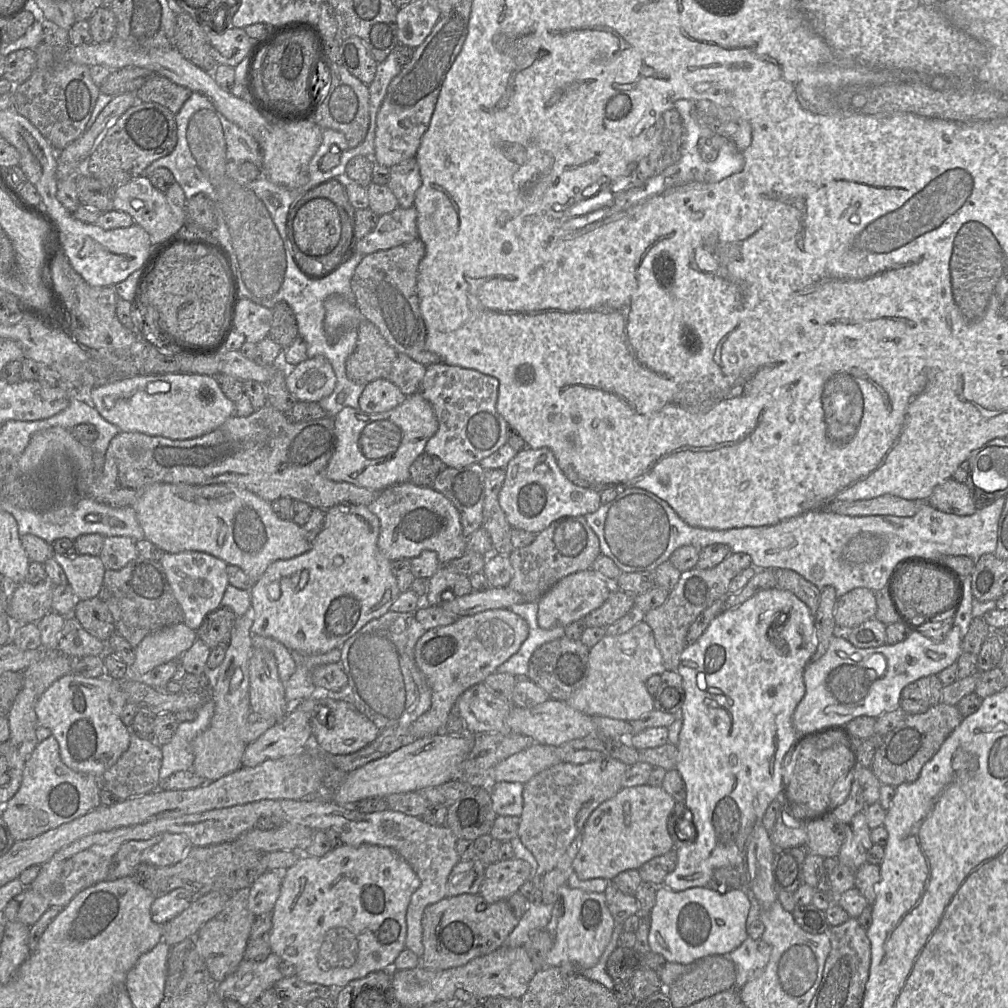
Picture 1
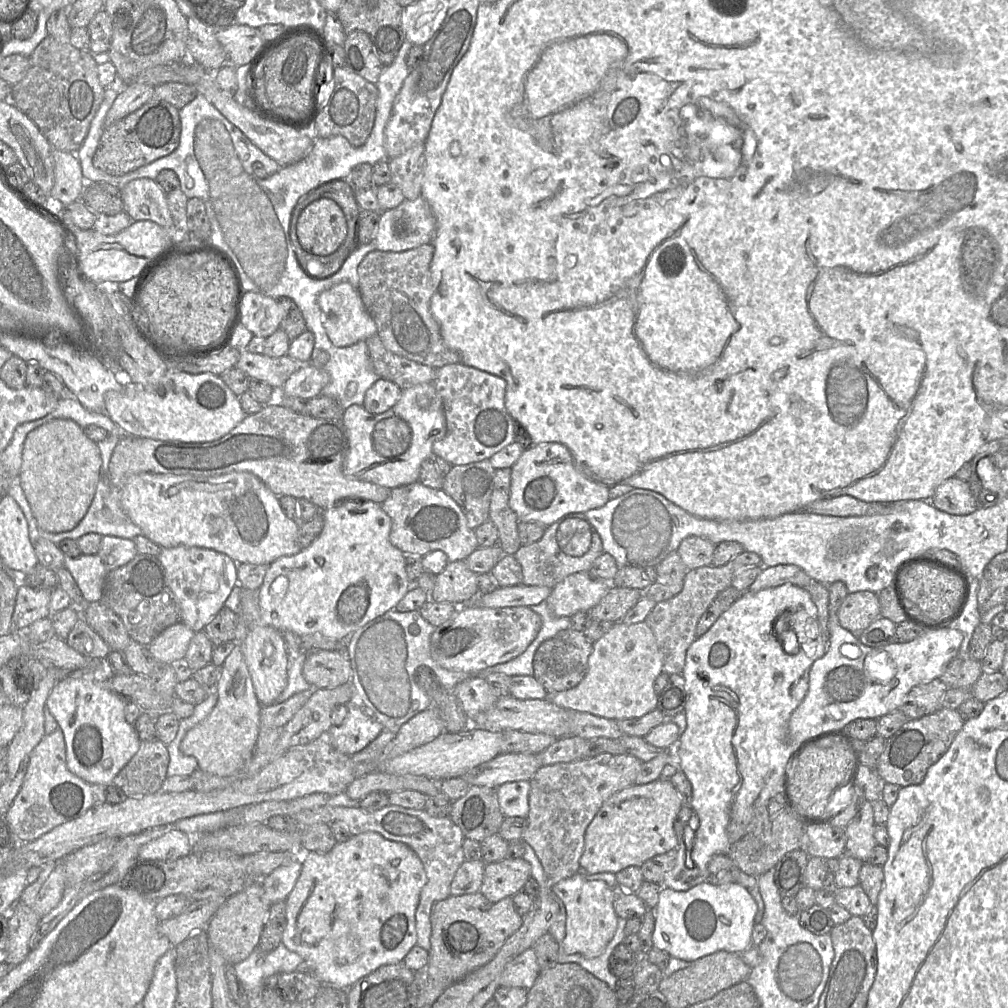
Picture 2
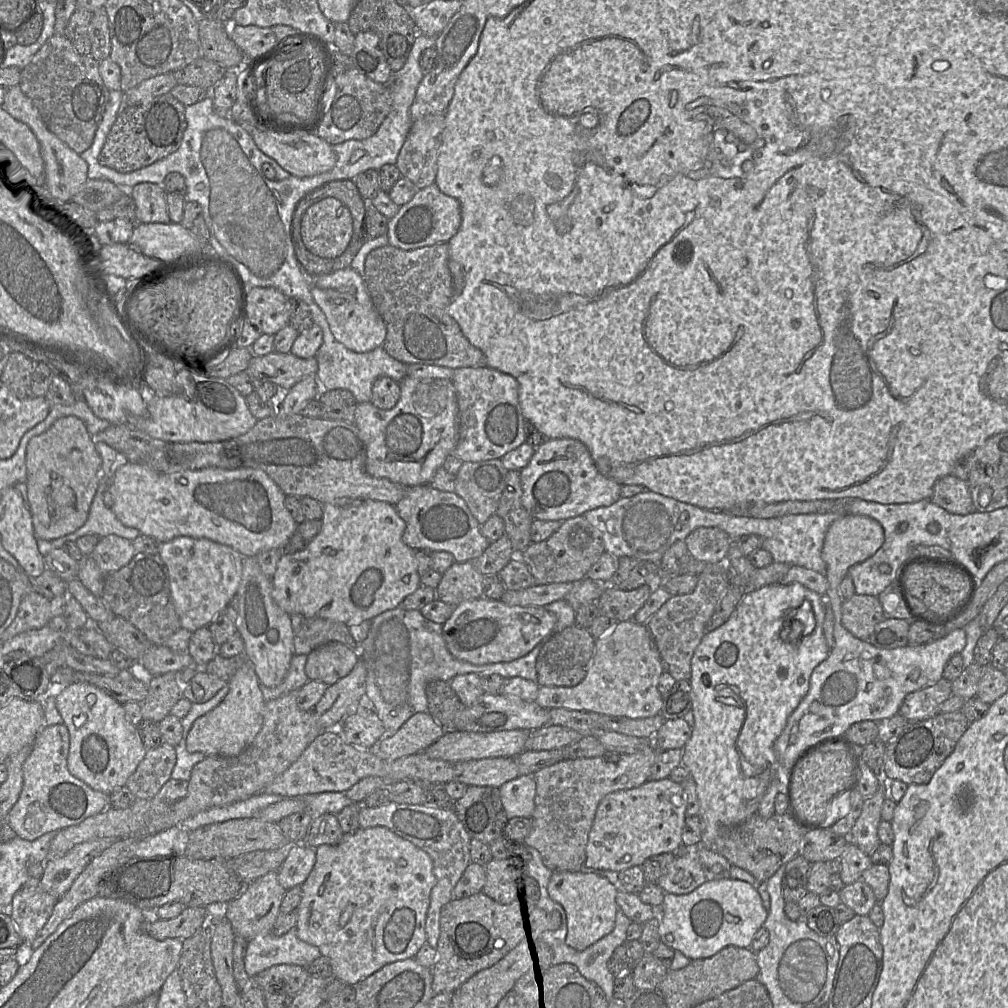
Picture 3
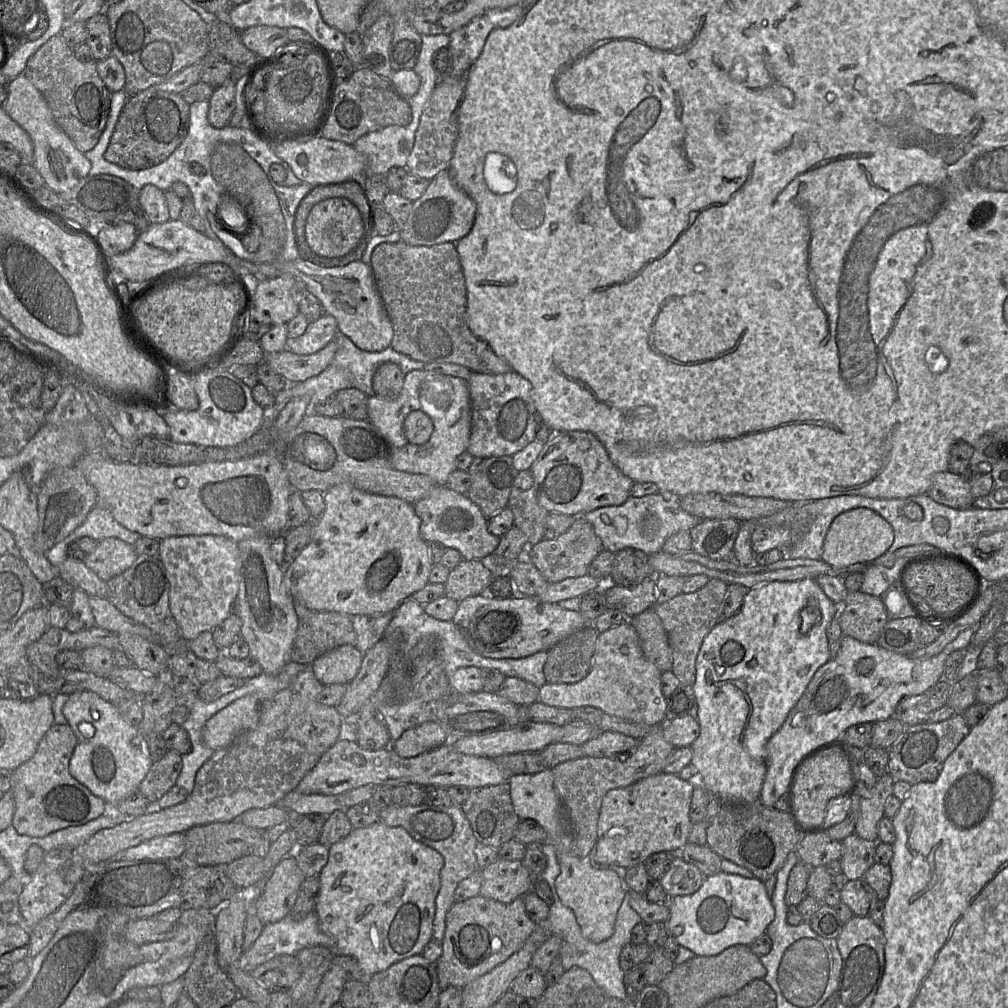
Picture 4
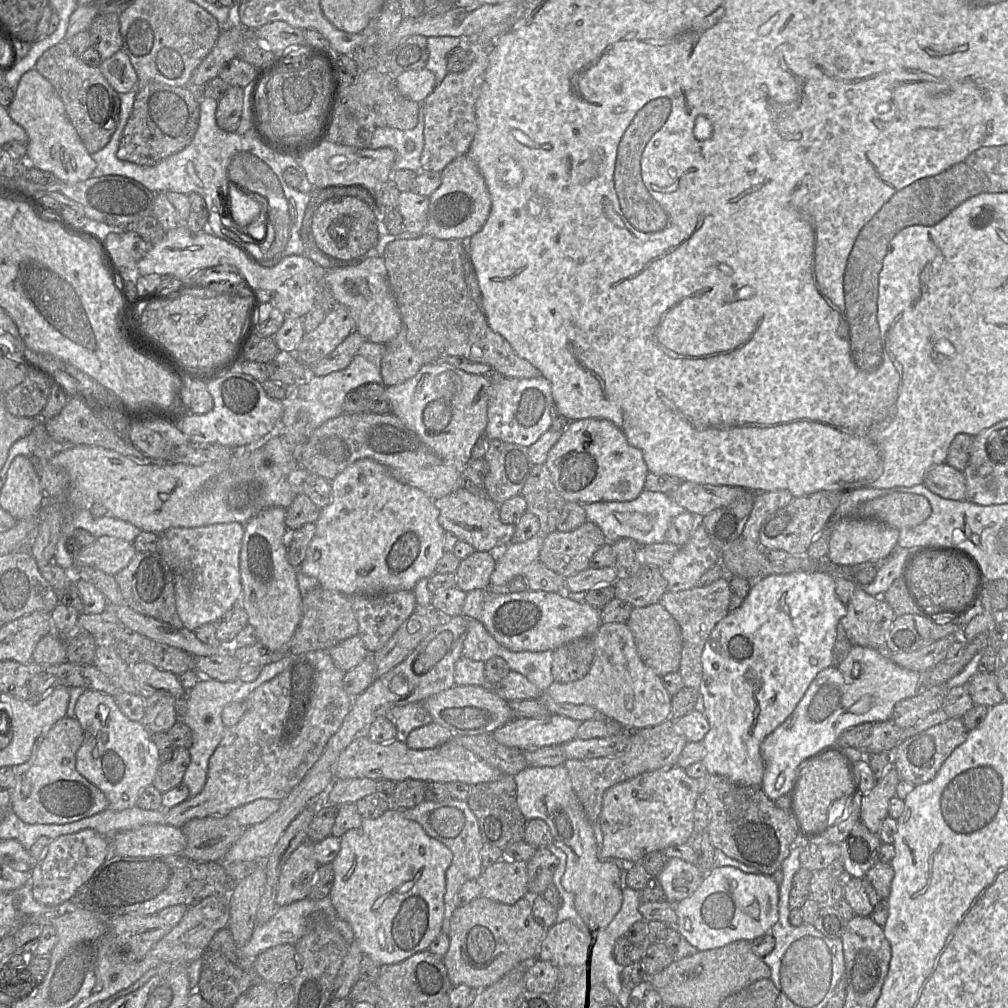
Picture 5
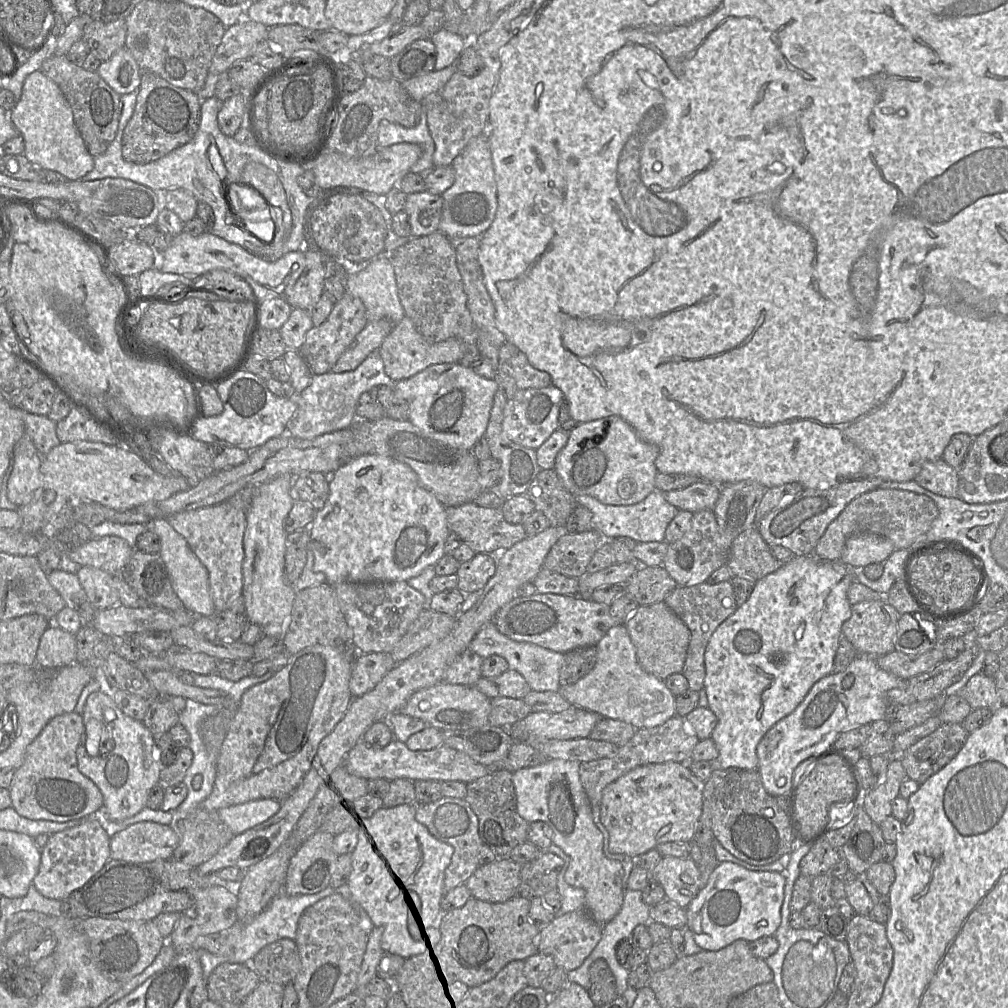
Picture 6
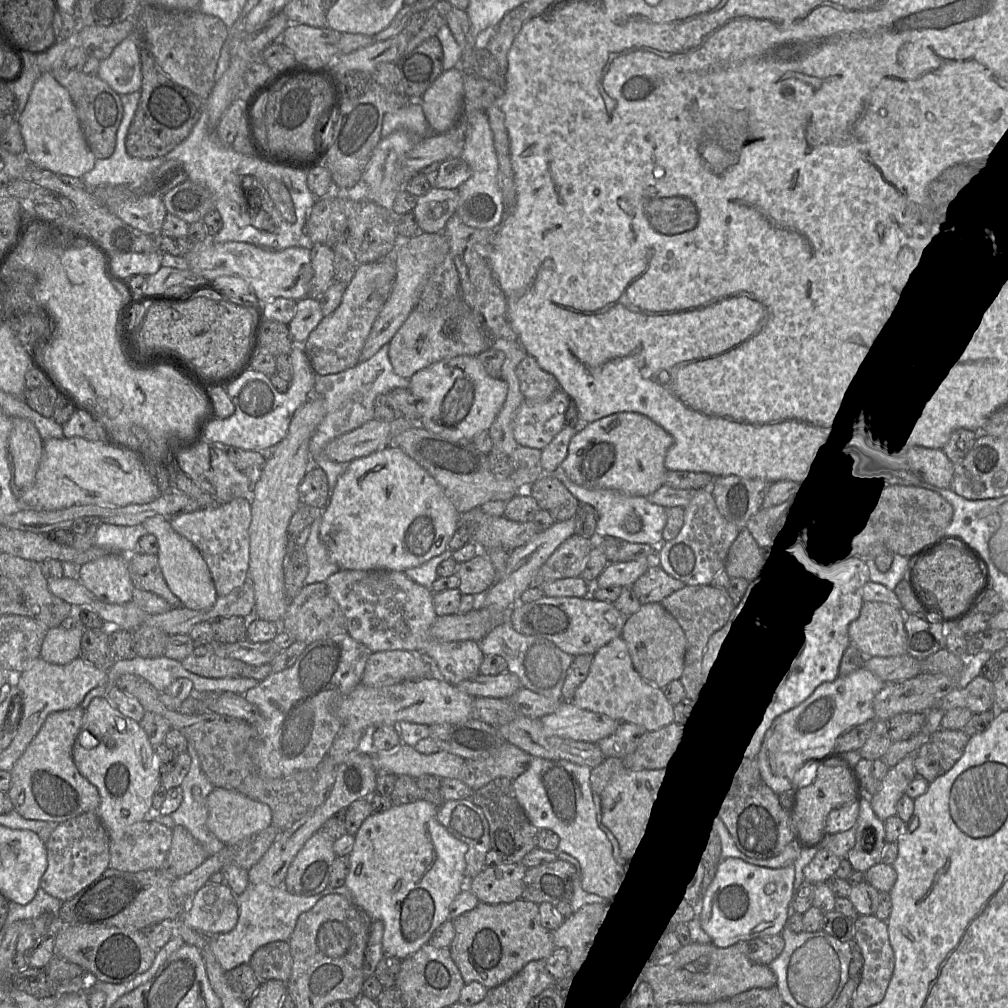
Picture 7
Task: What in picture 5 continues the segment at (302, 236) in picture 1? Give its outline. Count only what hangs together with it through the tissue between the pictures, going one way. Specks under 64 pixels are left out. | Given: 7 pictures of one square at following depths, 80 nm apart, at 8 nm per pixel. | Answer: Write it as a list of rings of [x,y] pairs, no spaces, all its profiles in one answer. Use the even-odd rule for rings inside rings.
[[[348,196],[332,197],[314,212],[311,233],[316,246],[327,256],[345,261],[367,255],[378,239],[378,220],[372,208],[364,201]]]

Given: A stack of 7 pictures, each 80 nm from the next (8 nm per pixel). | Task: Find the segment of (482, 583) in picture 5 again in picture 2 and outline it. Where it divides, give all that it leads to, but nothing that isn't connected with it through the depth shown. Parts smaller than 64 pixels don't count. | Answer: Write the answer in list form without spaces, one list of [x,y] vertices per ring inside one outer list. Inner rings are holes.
[[[464,560],[449,562],[436,576],[430,600],[439,603],[465,605],[479,595],[477,573],[471,571]]]

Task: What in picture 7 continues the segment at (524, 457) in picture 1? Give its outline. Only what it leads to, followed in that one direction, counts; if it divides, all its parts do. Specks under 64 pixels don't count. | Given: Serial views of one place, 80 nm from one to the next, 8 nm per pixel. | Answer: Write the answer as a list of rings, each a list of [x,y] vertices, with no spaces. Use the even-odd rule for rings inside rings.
[[[616,412],[588,424],[572,437],[560,469],[575,484],[588,489],[612,489],[631,496],[648,497],[665,485],[666,454],[673,437],[649,417],[636,412]]]

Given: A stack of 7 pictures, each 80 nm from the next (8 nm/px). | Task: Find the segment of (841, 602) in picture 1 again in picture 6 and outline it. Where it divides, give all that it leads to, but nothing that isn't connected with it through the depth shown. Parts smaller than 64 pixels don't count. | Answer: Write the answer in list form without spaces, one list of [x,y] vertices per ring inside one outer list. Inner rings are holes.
[[[885,599],[856,603],[851,606],[851,616],[842,624],[842,637],[848,639],[859,654],[885,655],[895,650],[894,638],[900,615]]]

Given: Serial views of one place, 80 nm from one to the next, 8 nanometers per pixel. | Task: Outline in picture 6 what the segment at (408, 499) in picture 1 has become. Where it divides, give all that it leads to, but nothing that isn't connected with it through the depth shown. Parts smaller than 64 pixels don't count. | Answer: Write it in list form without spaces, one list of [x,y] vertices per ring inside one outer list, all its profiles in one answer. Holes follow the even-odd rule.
[[[469,502],[460,506],[446,507],[446,514],[450,532],[457,534],[475,553],[498,555],[527,537],[523,525],[508,523],[501,509],[485,508],[475,502]]]

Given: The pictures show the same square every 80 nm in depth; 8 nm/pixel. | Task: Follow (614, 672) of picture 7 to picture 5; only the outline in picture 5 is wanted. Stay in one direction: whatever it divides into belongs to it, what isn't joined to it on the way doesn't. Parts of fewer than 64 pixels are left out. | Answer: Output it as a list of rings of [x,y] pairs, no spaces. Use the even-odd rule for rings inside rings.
[[[626,623],[601,624],[594,634],[595,656],[592,666],[585,677],[580,680],[563,683],[553,682],[544,693],[558,703],[589,705],[607,718],[619,722],[627,731],[659,725],[671,717],[671,695],[665,689],[662,677],[657,675],[641,660],[632,631]]]

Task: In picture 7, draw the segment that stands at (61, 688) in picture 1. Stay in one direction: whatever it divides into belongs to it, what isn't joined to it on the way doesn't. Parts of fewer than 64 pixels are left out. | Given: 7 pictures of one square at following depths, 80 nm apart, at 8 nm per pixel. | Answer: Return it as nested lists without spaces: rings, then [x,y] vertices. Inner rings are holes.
[[[106,696],[95,697],[85,709],[73,747],[73,759],[79,772],[99,790],[101,803],[98,814],[111,840],[120,839],[129,826],[146,819],[153,805],[153,795],[161,785],[156,749],[141,724],[120,712]]]

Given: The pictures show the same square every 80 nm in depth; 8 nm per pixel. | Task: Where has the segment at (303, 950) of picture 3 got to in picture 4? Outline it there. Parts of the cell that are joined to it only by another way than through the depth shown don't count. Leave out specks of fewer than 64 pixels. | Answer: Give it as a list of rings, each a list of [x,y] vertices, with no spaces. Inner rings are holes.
[[[314,910],[307,914],[303,919],[296,919],[291,915],[291,913],[289,913],[278,922],[264,925],[262,932],[253,945],[247,951],[242,952],[240,957],[240,966],[244,970],[250,972],[276,956],[296,956],[296,954],[302,949],[312,946],[324,946],[334,955],[338,955],[335,939],[322,931],[318,916]]]

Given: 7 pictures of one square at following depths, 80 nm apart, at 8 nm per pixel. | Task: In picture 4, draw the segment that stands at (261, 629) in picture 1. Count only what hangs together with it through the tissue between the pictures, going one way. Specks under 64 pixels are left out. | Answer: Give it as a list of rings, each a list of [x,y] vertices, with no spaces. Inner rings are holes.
[[[341,483],[331,487],[323,493],[323,498],[325,509],[318,519],[312,521],[313,533],[310,542],[292,564],[285,568],[286,585],[293,598],[303,601],[306,607],[313,611],[339,612],[348,616],[379,616],[387,612],[394,612],[405,599],[411,597],[428,583],[428,577],[434,565],[431,555],[432,545],[424,541],[420,535],[421,519],[414,510],[414,504],[396,497],[369,493],[354,487],[350,483]]]

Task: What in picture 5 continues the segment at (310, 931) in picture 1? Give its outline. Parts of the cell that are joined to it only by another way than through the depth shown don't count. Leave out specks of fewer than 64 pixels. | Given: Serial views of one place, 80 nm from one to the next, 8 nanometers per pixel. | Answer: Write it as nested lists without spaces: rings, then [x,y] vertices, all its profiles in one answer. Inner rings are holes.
[[[390,808],[377,819],[362,820],[361,826],[340,837],[340,851],[332,861],[334,882],[328,897],[337,916],[349,923],[363,956],[381,967],[404,961],[427,950],[442,932],[446,871],[453,853],[430,837],[423,827],[404,816],[404,809]]]

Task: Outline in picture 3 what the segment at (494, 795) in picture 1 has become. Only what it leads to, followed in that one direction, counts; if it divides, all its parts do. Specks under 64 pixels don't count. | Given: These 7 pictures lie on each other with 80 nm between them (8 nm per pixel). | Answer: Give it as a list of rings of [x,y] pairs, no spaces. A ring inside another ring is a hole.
[[[533,774],[520,775],[499,787],[508,819],[531,818],[535,808],[536,783]]]

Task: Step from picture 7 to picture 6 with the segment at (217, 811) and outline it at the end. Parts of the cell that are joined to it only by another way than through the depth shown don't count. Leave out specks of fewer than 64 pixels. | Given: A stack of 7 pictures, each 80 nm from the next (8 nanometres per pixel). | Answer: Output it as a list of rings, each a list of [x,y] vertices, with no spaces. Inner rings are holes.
[[[272,799],[253,800],[223,808],[216,818],[237,835],[271,818],[279,811],[280,804],[281,801]]]

